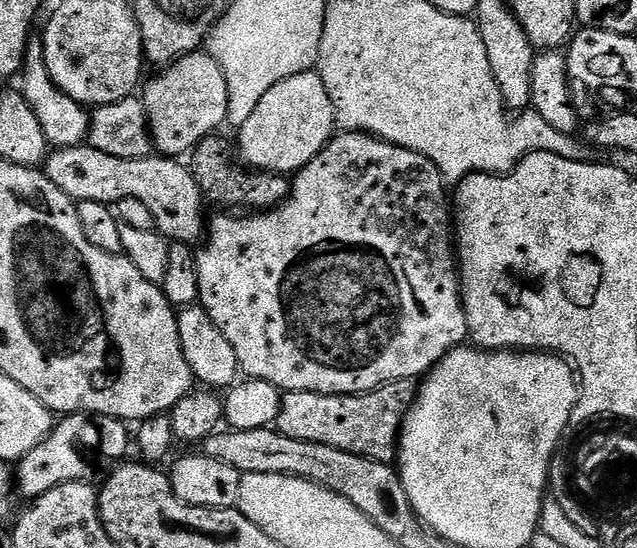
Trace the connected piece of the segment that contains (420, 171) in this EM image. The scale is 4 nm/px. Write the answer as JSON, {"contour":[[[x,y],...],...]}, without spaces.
{"contour":[[[341,131],[334,134],[329,144],[302,171],[298,171],[292,176],[289,195],[286,199],[281,200],[276,207],[262,210],[260,213],[217,213],[221,215],[215,216],[214,219],[212,216],[207,223],[207,238],[200,244],[200,247],[202,246],[201,251],[199,247],[196,252],[197,272],[199,273],[199,305],[207,313],[207,317],[211,317],[211,321],[215,321],[215,329],[219,329],[219,333],[223,333],[223,337],[227,337],[231,349],[235,349],[235,361],[240,374],[251,379],[267,381],[271,385],[275,385],[278,391],[282,393],[286,391],[306,391],[307,393],[319,393],[320,395],[364,395],[367,391],[374,391],[395,381],[420,380],[433,370],[434,365],[445,354],[462,346],[466,342],[469,330],[465,320],[465,309],[461,306],[459,264],[455,254],[455,227],[451,222],[451,207],[447,202],[445,187],[447,188],[447,180],[441,176],[439,169],[435,169],[435,165],[431,161],[427,161],[427,157],[423,157],[411,149],[403,149],[393,143],[377,139],[373,135],[367,135],[364,131]]]}

